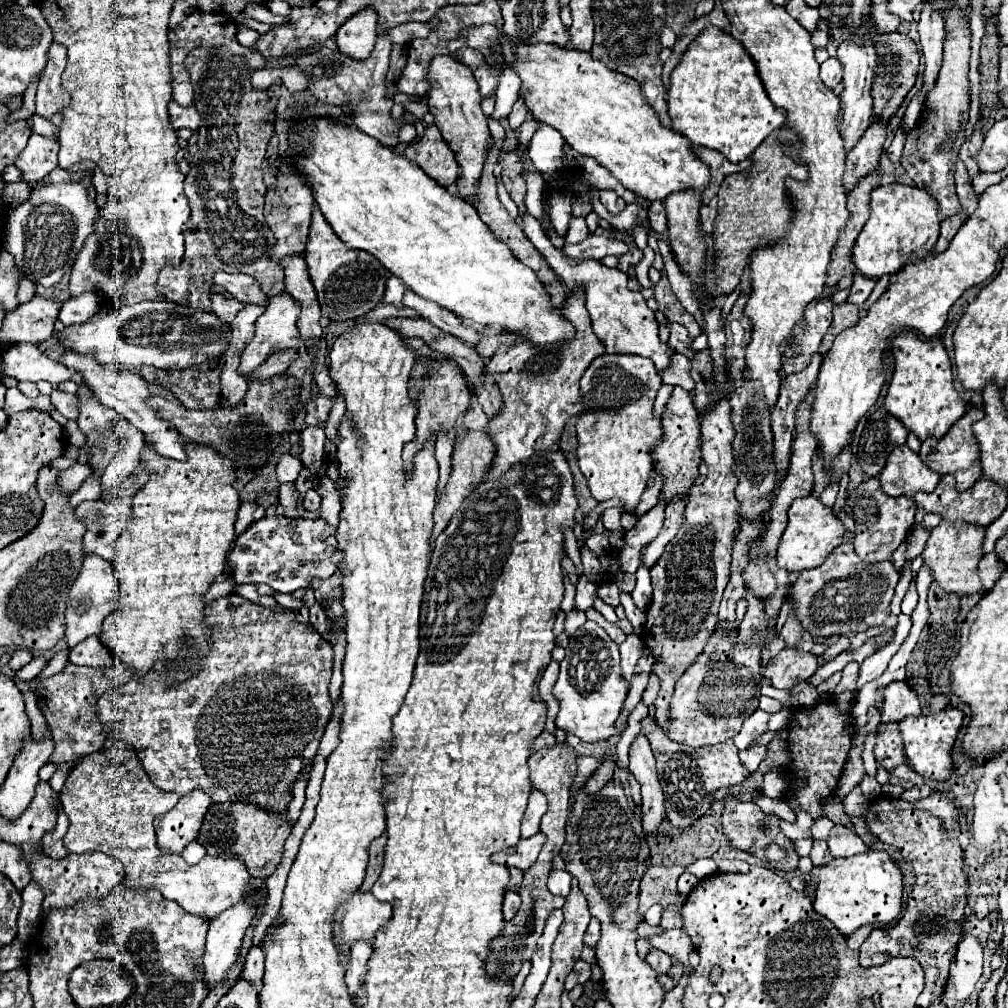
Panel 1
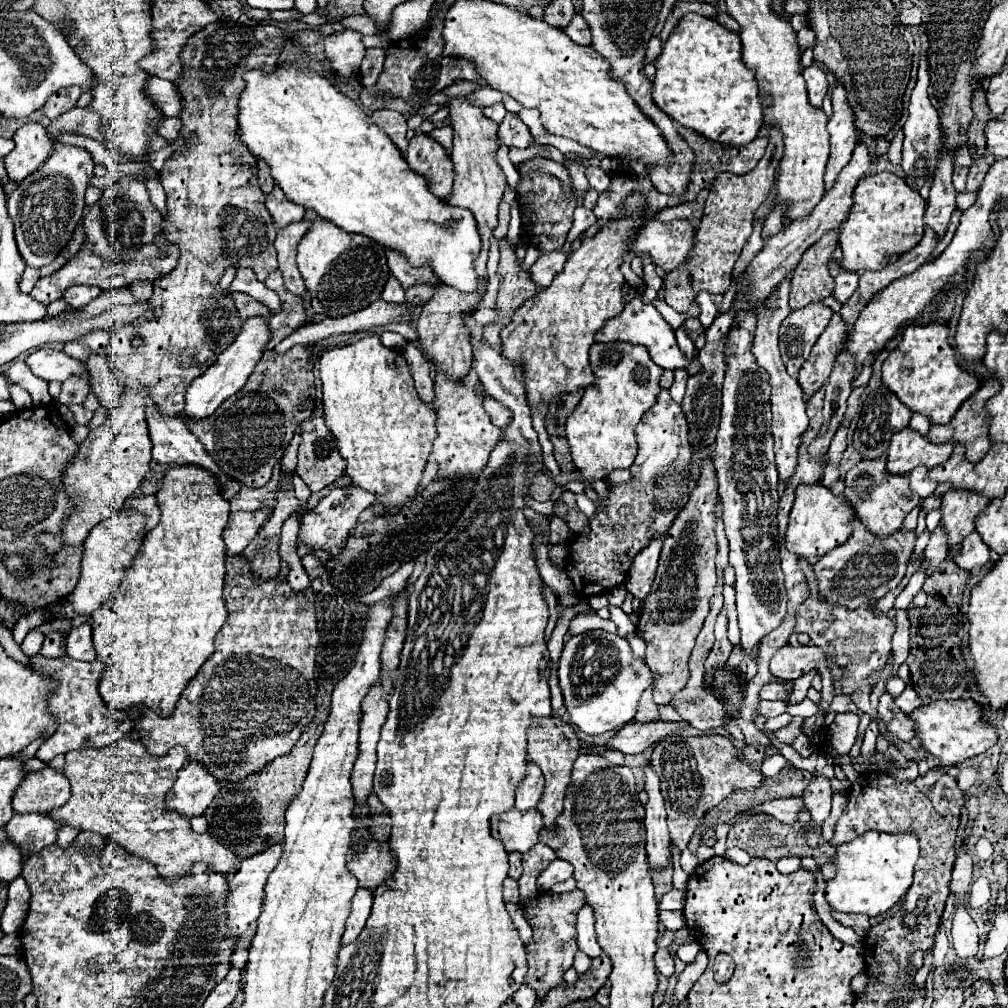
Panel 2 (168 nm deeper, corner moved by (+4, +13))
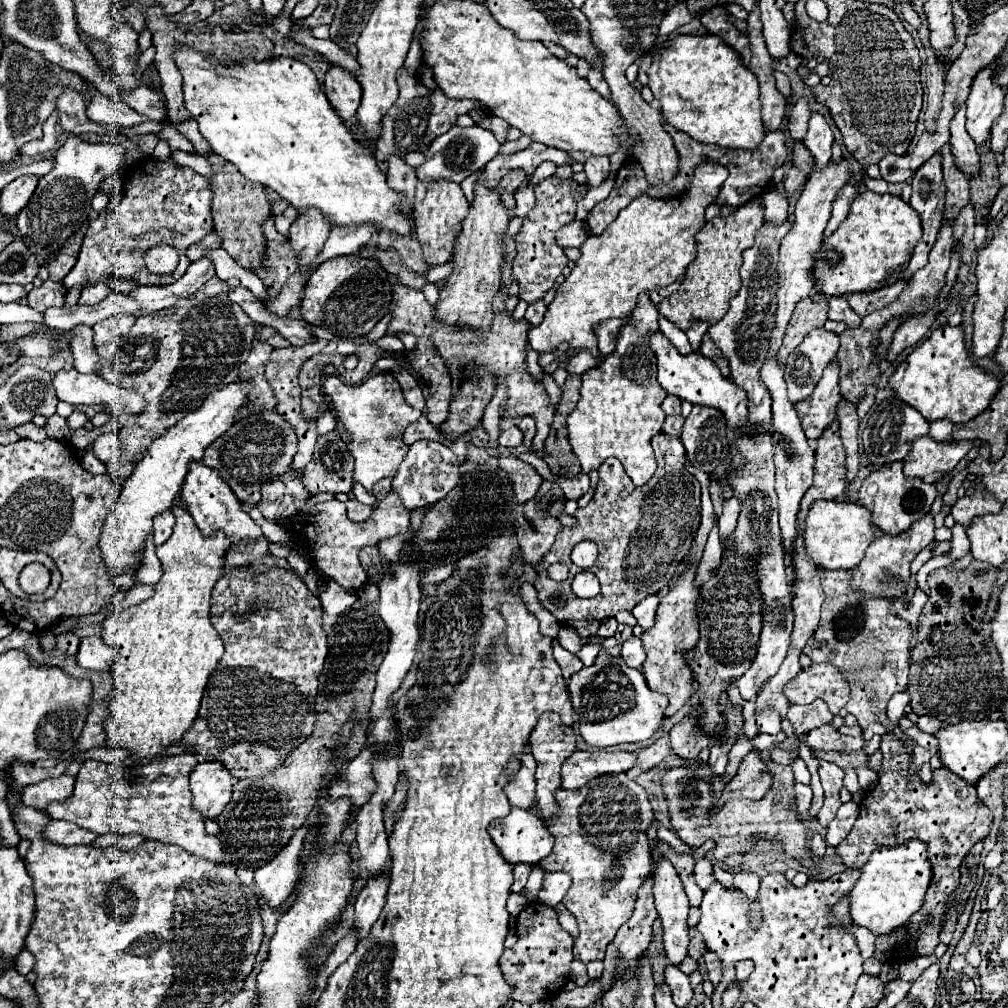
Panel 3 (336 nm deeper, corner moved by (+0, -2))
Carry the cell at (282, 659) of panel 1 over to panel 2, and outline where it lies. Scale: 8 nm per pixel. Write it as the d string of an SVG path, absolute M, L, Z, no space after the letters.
M228 557L224 591L228 621L216 635L214 653L186 685L174 713L170 717L160 717L146 705L138 705L126 709L126 715L132 719L132 731L140 735L140 741L146 745L152 757L162 757L168 753L168 749L182 745L188 753L188 761L200 761L218 781L240 781L250 773L264 769L264 765L270 765L272 759L288 755L302 733L300 727L312 723L316 713L314 663L320 637L312 589L308 599L306 593L292 591L286 581L278 583L272 579L256 585L244 559Z

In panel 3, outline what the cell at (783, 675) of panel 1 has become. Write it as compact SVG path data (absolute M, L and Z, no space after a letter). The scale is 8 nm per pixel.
M814 664L790 680L784 694L790 704L808 704L820 698L826 702L832 714L838 714L850 698L850 686L836 666Z

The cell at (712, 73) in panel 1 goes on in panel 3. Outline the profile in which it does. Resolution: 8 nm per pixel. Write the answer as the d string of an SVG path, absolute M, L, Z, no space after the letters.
M674 36L664 44L656 44L654 60L648 68L650 84L654 98L662 106L662 116L678 130L686 132L690 138L702 144L716 144L724 148L754 150L764 136L762 116L760 116L760 90L756 76L742 64L736 50L732 50L720 36Z

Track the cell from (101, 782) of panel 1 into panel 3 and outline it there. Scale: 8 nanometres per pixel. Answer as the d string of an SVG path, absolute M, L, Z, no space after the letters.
M196 754L168 756L164 760L156 760L136 768L140 780L136 780L134 784L128 778L128 770L130 770L128 766L84 760L76 776L76 786L72 796L64 802L50 804L46 812L54 820L74 822L96 834L106 834L106 832L144 834L148 840L178 844L198 858L208 858L220 864L222 862L220 842L216 836L208 836L204 832L204 818L200 816L200 812L192 808L192 792L190 792L188 776L196 764L198 764Z

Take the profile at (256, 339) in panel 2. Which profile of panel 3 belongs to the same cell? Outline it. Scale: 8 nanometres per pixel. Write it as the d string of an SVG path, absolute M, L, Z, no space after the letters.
M236 382L212 392L198 410L188 412L188 416L184 416L172 430L168 430L164 436L158 436L150 444L144 458L136 464L132 476L124 482L118 508L108 518L100 538L102 558L112 574L120 574L122 570L138 564L138 550L144 548L146 538L152 534L152 518L158 512L170 510L174 498L180 496L180 484L184 484L188 464L202 460L204 450L232 426L234 412L246 404L246 394L250 388L250 382Z

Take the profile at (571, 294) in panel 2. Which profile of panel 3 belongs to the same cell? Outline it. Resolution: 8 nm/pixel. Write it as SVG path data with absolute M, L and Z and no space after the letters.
M704 162L694 168L692 184L688 186L688 192L684 196L676 196L676 200L668 198L652 198L648 194L640 194L628 204L618 218L610 224L608 230L604 230L598 236L590 236L580 246L580 258L574 262L574 268L570 276L564 280L564 284L558 286L556 296L552 304L548 306L548 312L540 326L530 328L528 342L536 352L554 352L554 350L582 350L588 348L592 356L600 356L596 342L594 342L594 324L604 322L612 316L628 316L638 302L638 294L650 292L658 286L666 286L678 278L684 276L688 264L696 258L696 232L704 226L704 210L716 202L718 190L722 182L728 178L728 168L718 162Z

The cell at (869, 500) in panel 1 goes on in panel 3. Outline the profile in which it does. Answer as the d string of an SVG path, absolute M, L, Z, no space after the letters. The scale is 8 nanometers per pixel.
M892 462L888 466L882 466L880 470L874 470L860 488L860 502L872 512L874 524L890 536L896 536L910 528L912 522L920 520L926 512L926 508L932 506L934 498L938 496L936 488L932 484L926 484L922 478L908 478L902 472L902 462Z

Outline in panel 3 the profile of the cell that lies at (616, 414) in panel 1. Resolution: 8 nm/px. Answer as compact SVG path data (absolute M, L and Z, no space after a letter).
M644 292L636 312L620 328L616 350L600 366L582 374L580 400L568 416L568 438L584 474L600 468L610 456L622 462L636 486L644 486L656 472L650 438L662 430L666 414L660 404L668 394L656 380L656 356L648 344L650 330L658 330L658 310Z

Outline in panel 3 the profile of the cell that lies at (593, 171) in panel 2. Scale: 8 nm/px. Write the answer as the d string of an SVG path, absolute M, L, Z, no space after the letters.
M588 156L584 162L584 172L588 176L590 186L600 186L610 172L610 158L608 156Z

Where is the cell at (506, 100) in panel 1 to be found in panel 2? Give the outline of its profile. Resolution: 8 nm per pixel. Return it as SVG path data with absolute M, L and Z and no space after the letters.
M494 103L494 105L486 107L486 109L484 109L484 115L486 115L486 117L490 117L492 121L500 123L500 121L504 119L504 115L506 115L506 109L504 109L504 103Z

